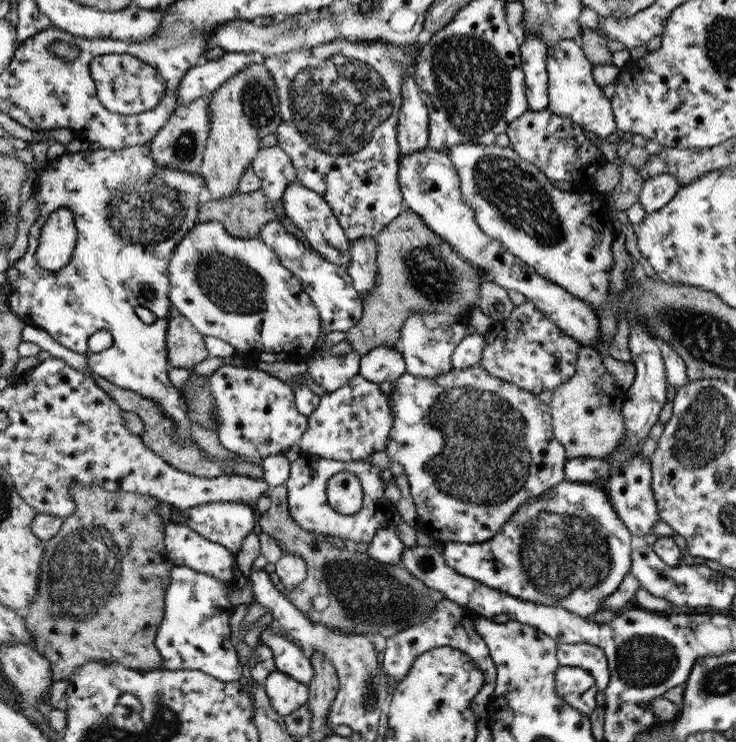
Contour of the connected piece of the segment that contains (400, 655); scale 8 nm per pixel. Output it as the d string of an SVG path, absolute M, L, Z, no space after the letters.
M448 598L437 602L434 613L430 617L426 617L424 623L408 626L387 639L381 658L382 665L384 665L386 673L388 673L388 678L392 678L392 683L398 685L404 679L406 673L408 673L408 669L412 667L414 660L422 653L436 647L456 648L470 656L478 664L478 667L482 669L482 673L484 673L484 686L480 686L480 692L472 698L472 706L470 707L474 709L474 715L478 716L478 718L488 718L491 713L489 704L496 686L497 670L486 642L474 630L474 619L476 617L478 617L478 614L475 610L464 608L464 606L460 606L460 604L456 604L456 602L448 600Z

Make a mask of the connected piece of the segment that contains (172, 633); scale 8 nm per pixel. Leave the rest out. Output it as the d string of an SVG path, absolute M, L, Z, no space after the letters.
M174 566L170 570L170 588L164 596L164 620L154 641L162 655L162 668L198 669L226 682L246 679L247 670L240 664L230 636L230 617L235 611L228 598L230 588L234 588L230 582L186 566Z

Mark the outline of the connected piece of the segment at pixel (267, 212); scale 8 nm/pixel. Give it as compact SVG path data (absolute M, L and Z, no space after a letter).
M256 190L250 193L235 193L230 194L228 198L220 198L220 200L210 199L198 206L199 222L220 222L225 226L226 232L234 238L255 238L259 237L262 226L268 222L280 221L288 232L302 238L303 232L300 230L284 212L280 215L276 212L274 205L276 202L270 201L261 190Z

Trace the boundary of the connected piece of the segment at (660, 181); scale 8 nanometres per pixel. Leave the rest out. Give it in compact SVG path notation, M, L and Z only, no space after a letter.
M658 174L643 182L638 201L646 210L646 214L654 213L656 209L664 207L668 201L672 200L680 187L672 174Z

